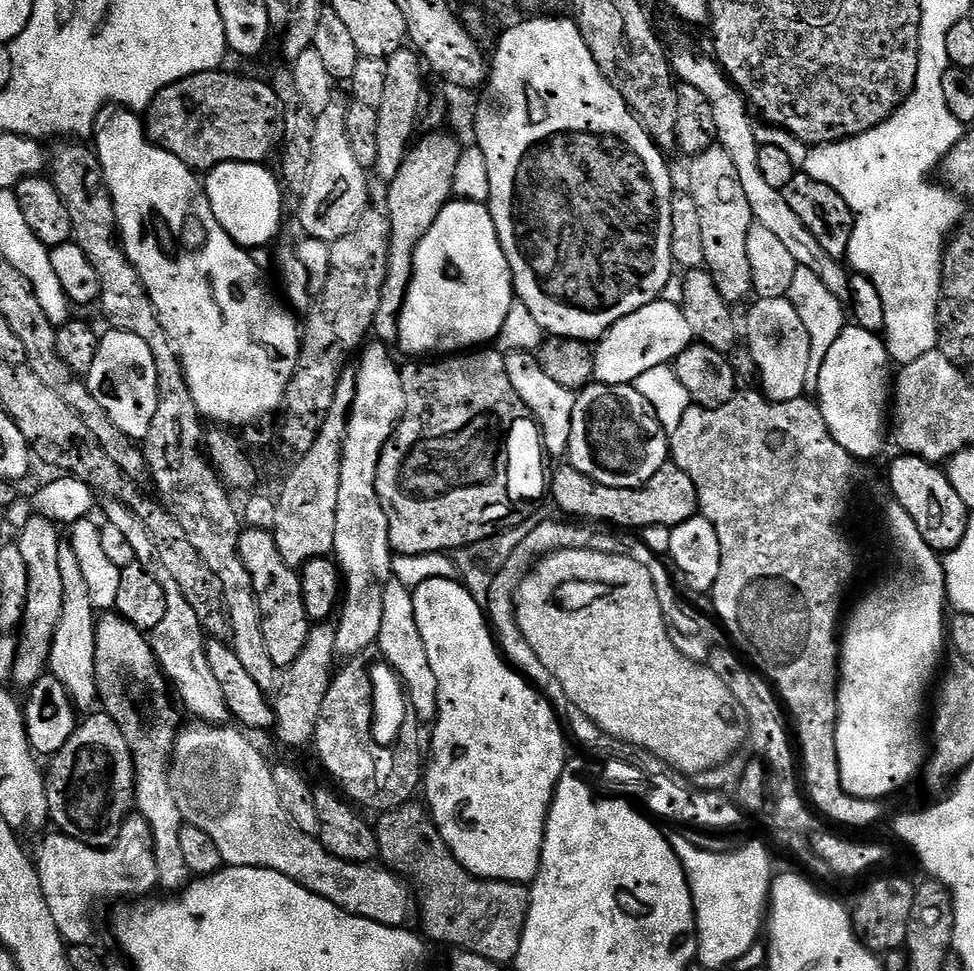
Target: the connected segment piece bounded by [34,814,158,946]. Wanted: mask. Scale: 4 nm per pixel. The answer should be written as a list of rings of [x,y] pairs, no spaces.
[[[139,814],[129,815],[118,838],[109,848],[91,848],[65,836],[59,830],[52,830],[52,833],[41,842],[40,849],[34,852],[34,863],[42,894],[46,898],[46,906],[50,906],[50,915],[54,917],[54,926],[58,926],[58,934],[62,934],[64,943],[68,946],[87,944],[93,939],[92,915],[96,912],[96,900],[127,901],[129,898],[144,898],[155,893],[152,891],[157,891],[158,888],[158,868],[154,866],[150,826]]]

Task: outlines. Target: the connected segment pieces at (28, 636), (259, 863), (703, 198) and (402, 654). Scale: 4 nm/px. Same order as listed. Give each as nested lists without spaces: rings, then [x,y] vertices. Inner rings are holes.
[[[32,514],[28,521],[23,521],[23,526],[24,529],[20,532],[18,543],[22,550],[22,558],[26,558],[26,570],[30,574],[30,586],[26,598],[24,623],[18,632],[18,655],[12,677],[15,683],[20,683],[24,690],[28,690],[31,689],[33,684],[38,683],[40,677],[45,675],[46,669],[49,667],[52,641],[56,639],[56,627],[62,614],[62,573],[58,567],[58,550],[62,543],[62,537],[60,537],[61,529],[39,514]]]
[[[192,722],[181,736],[179,733],[175,737],[170,761],[170,786],[174,790],[174,802],[178,802],[178,810],[182,810],[185,824],[198,826],[198,830],[214,841],[225,865],[278,870],[278,874],[286,874],[286,878],[298,882],[298,886],[326,898],[326,902],[334,902],[334,906],[358,918],[378,922],[387,928],[405,927],[409,923],[408,915],[414,912],[414,892],[409,881],[376,862],[355,864],[331,856],[316,836],[299,832],[278,798],[272,777],[273,765],[268,764],[267,758],[247,740],[249,737],[239,727],[228,727]]]
[[[707,148],[702,154],[691,157],[689,164],[692,165],[688,168],[686,188],[698,205],[698,215],[702,221],[704,268],[712,276],[714,286],[725,302],[733,306],[739,305],[739,300],[746,299],[748,295],[751,297],[754,292],[750,258],[746,254],[746,238],[754,223],[750,202],[746,202],[738,170],[724,148]]]
[[[389,579],[387,583],[384,585],[384,597],[382,598],[382,610],[384,613],[382,614],[382,630],[380,631],[380,639],[378,641],[378,647],[380,649],[380,653],[384,655],[384,663],[387,665],[389,669],[391,667],[391,671],[395,673],[398,677],[399,683],[402,685],[403,695],[406,697],[408,695],[408,699],[406,699],[406,704],[410,709],[411,715],[413,717],[416,716],[420,720],[428,720],[427,722],[435,721],[436,711],[438,710],[438,682],[434,678],[434,670],[430,670],[430,658],[426,658],[426,645],[422,642],[422,634],[418,634],[418,622],[414,622],[414,602],[412,601],[412,593],[413,589],[407,588],[406,586],[399,583],[399,581],[395,579]]]

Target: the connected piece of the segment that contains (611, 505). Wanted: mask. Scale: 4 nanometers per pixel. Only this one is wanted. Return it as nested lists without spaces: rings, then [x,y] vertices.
[[[671,462],[660,467],[652,481],[643,484],[640,488],[602,486],[571,466],[563,467],[553,476],[551,473],[550,496],[556,499],[557,506],[565,512],[561,513],[568,518],[589,516],[592,520],[601,520],[604,523],[601,525],[615,526],[620,530],[636,530],[632,528],[643,530],[650,526],[666,526],[675,530],[687,520],[693,519],[700,506],[698,494],[694,490],[694,482],[690,482],[690,478],[686,478],[684,471]]]

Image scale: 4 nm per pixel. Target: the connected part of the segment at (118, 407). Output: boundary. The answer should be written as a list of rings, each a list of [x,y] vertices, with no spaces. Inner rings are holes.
[[[115,330],[103,333],[94,366],[86,374],[86,383],[94,398],[98,398],[98,406],[112,420],[128,420],[129,429],[140,430],[148,429],[154,422],[154,410],[158,410],[158,370],[154,370],[154,354],[150,354],[150,346],[142,338]]]

